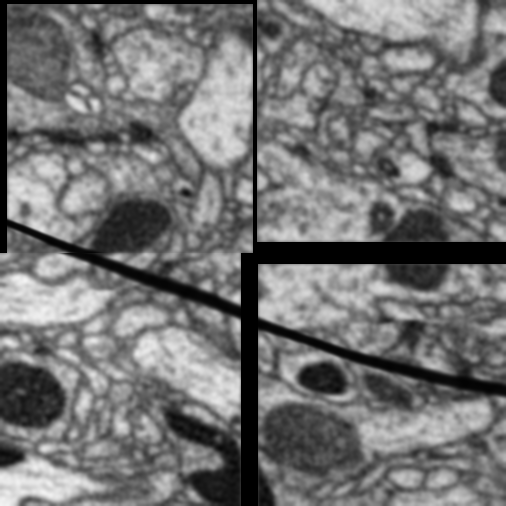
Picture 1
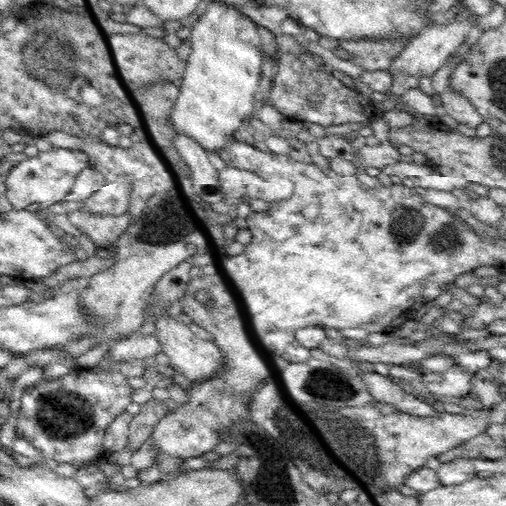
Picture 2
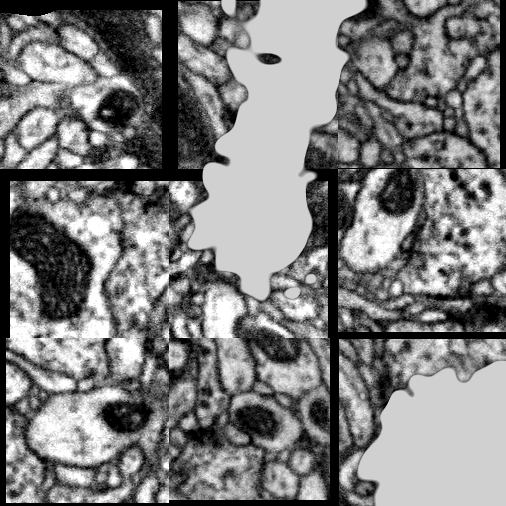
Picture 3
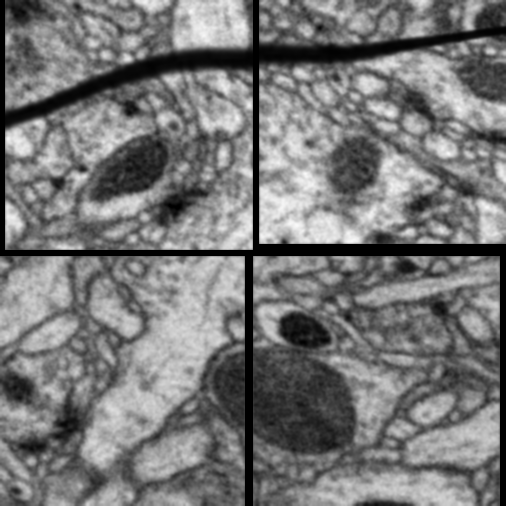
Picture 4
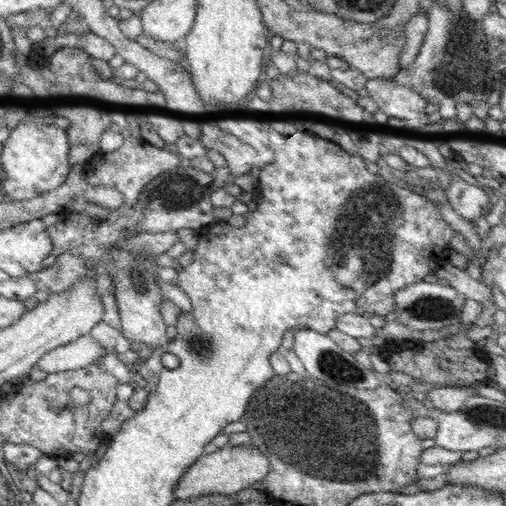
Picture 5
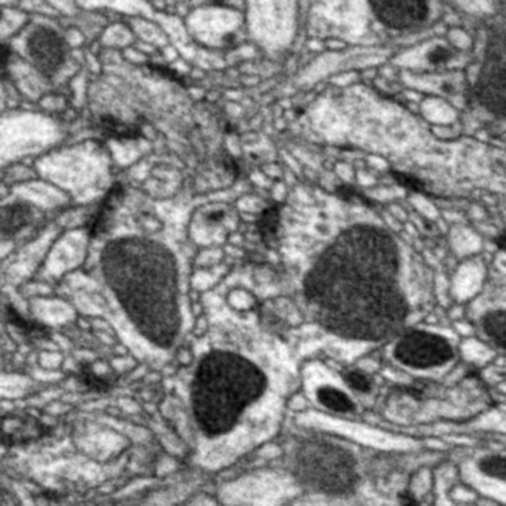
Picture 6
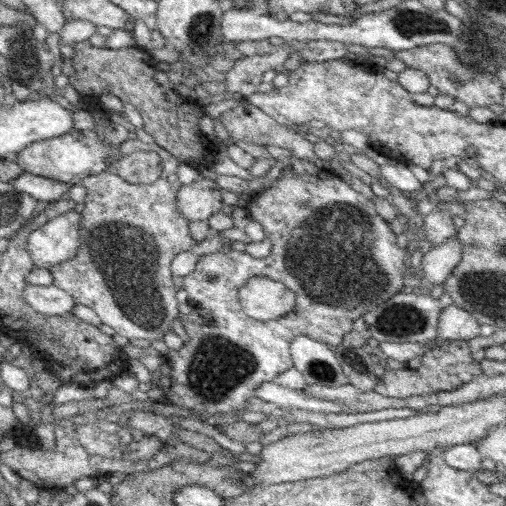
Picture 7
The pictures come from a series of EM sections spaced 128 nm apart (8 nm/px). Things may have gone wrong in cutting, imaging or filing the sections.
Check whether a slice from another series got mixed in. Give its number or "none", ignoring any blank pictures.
3

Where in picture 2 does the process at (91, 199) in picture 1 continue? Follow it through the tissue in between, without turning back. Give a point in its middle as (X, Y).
(111, 197)

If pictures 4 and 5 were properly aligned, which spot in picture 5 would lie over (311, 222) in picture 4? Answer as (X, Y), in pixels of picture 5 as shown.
(336, 268)

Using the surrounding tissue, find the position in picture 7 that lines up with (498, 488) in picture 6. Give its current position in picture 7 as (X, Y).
(491, 454)

